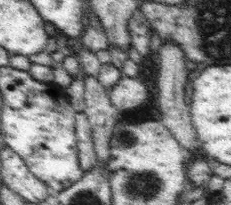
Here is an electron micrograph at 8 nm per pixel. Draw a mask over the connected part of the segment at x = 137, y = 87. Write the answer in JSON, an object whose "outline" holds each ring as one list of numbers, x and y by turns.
{"outline":[[123,75,108,91,111,103,120,111,138,110,148,98,152,98,150,91,142,81,136,77]]}

